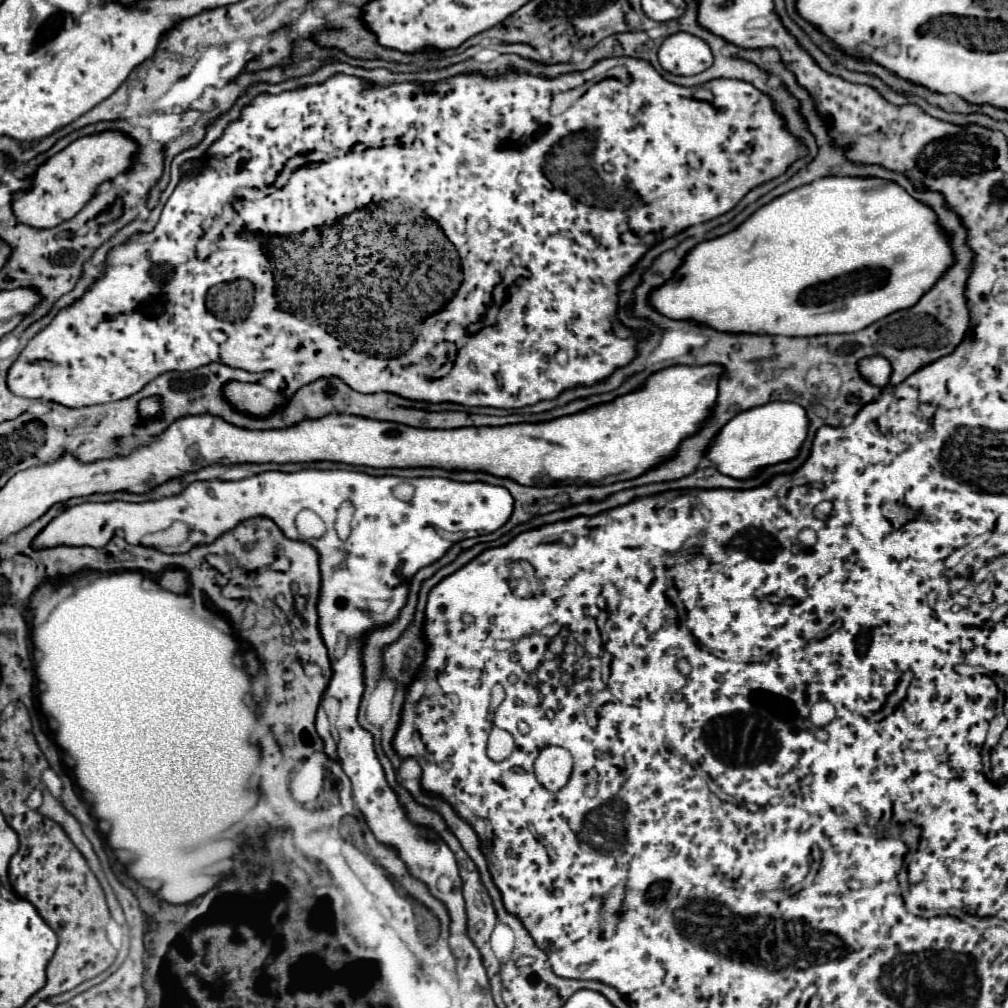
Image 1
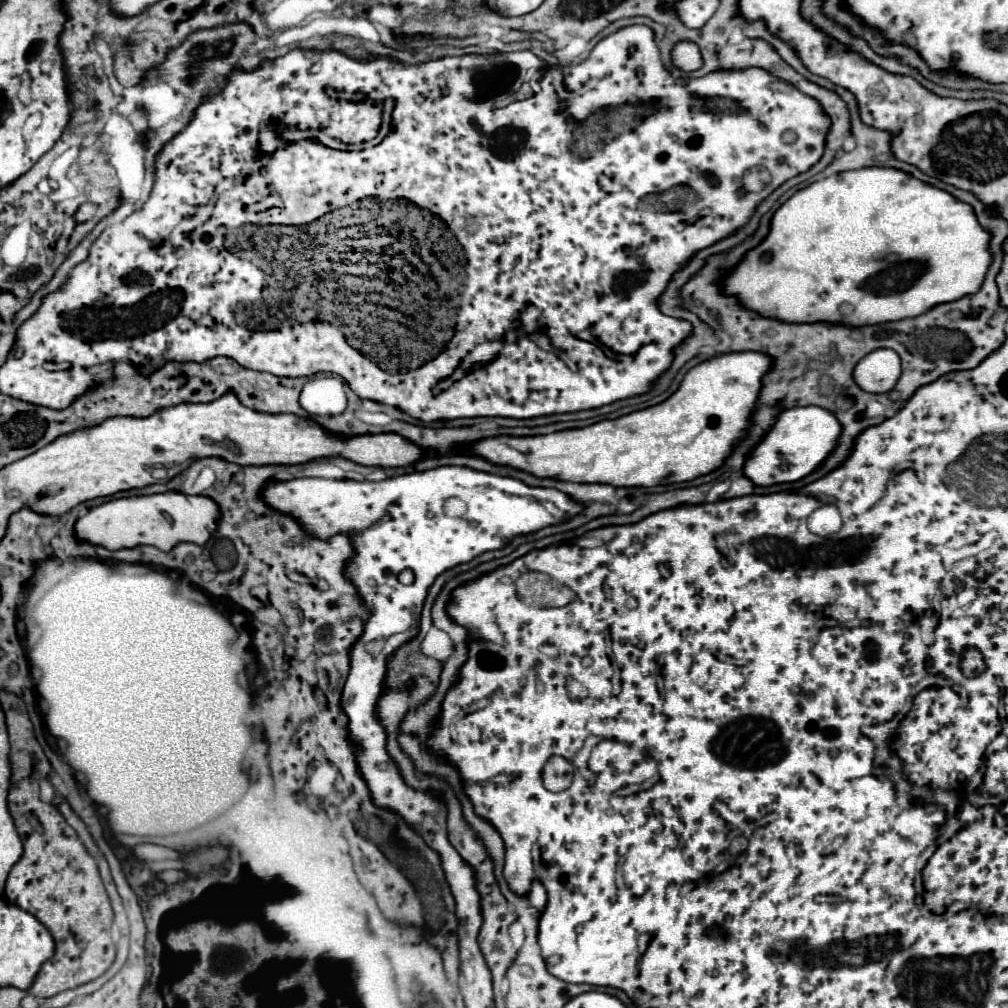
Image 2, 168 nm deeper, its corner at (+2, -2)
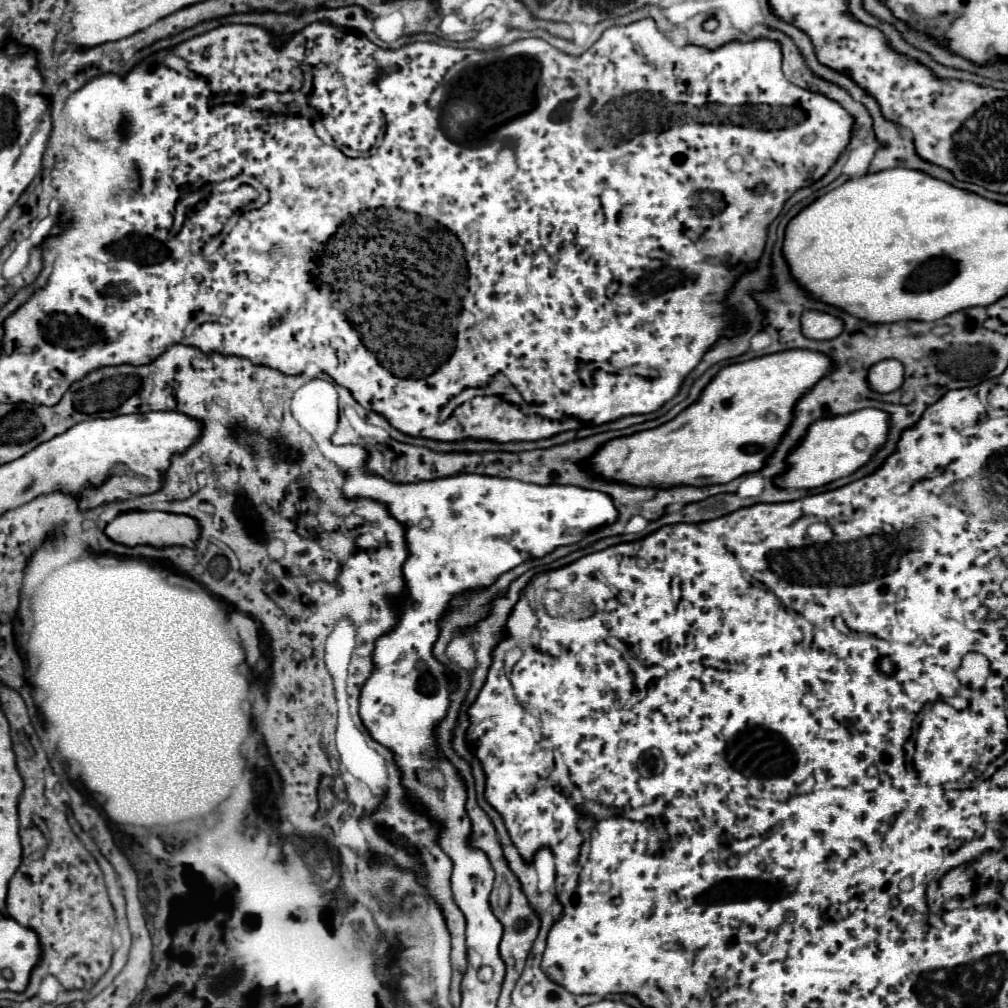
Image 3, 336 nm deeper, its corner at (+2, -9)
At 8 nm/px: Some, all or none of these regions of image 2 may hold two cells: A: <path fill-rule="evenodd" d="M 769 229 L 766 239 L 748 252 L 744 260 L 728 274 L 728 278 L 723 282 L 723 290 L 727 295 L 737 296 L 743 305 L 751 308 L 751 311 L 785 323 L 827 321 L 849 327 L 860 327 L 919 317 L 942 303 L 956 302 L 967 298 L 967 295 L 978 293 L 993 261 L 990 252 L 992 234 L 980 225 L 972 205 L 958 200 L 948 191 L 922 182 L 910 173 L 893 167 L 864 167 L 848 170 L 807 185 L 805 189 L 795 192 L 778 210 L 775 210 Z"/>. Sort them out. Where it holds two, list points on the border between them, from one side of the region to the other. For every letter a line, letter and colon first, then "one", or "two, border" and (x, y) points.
A: one

